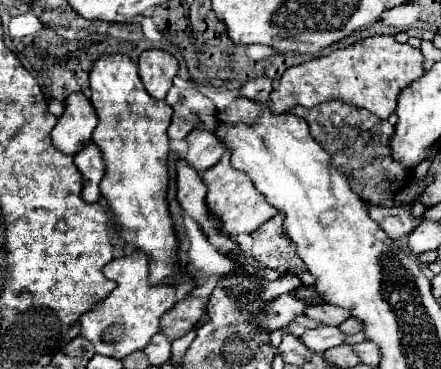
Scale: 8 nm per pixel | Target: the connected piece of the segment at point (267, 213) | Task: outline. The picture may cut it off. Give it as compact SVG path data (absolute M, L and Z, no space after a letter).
M229 151L223 153L217 165L203 171L201 177L203 177L203 183L207 185L207 209L219 221L221 231L225 235L235 237L241 233L253 233L267 219L277 215L277 209L265 201L265 197L253 187L251 179L245 177L245 173L233 171L233 167L229 165Z

